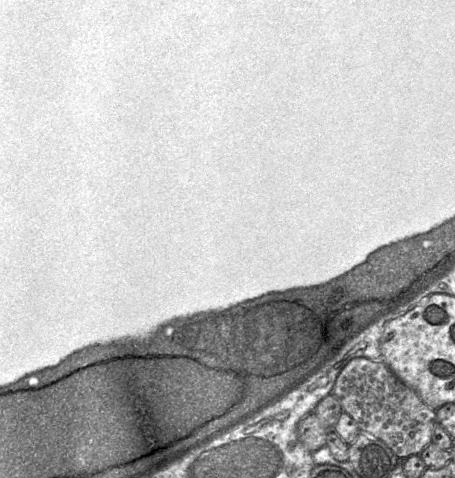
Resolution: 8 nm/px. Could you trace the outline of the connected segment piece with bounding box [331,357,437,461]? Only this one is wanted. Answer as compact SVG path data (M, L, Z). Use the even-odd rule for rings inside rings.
M355 358L338 374L332 393L342 409L357 423L360 432L383 441L400 460L419 455L432 441L436 411L403 383L383 361Z

